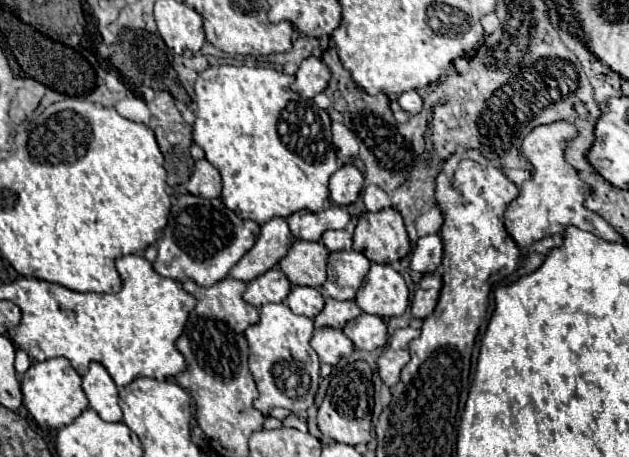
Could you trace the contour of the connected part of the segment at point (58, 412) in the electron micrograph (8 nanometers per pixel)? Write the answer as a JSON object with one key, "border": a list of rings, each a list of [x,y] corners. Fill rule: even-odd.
{"border":[[[54,357],[42,363],[32,363],[32,367],[22,377],[24,405],[42,429],[66,427],[88,407],[88,399],[80,383],[82,383],[80,375],[74,371],[66,357]]]}

